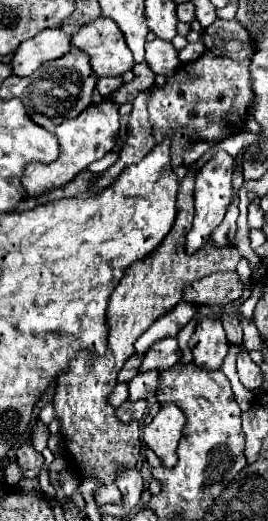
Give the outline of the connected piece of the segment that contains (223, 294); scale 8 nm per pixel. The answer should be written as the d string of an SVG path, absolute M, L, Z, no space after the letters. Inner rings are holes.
M238 272L210 274L198 282L192 282L184 288L186 302L194 304L230 304L236 302L244 292L244 282Z

